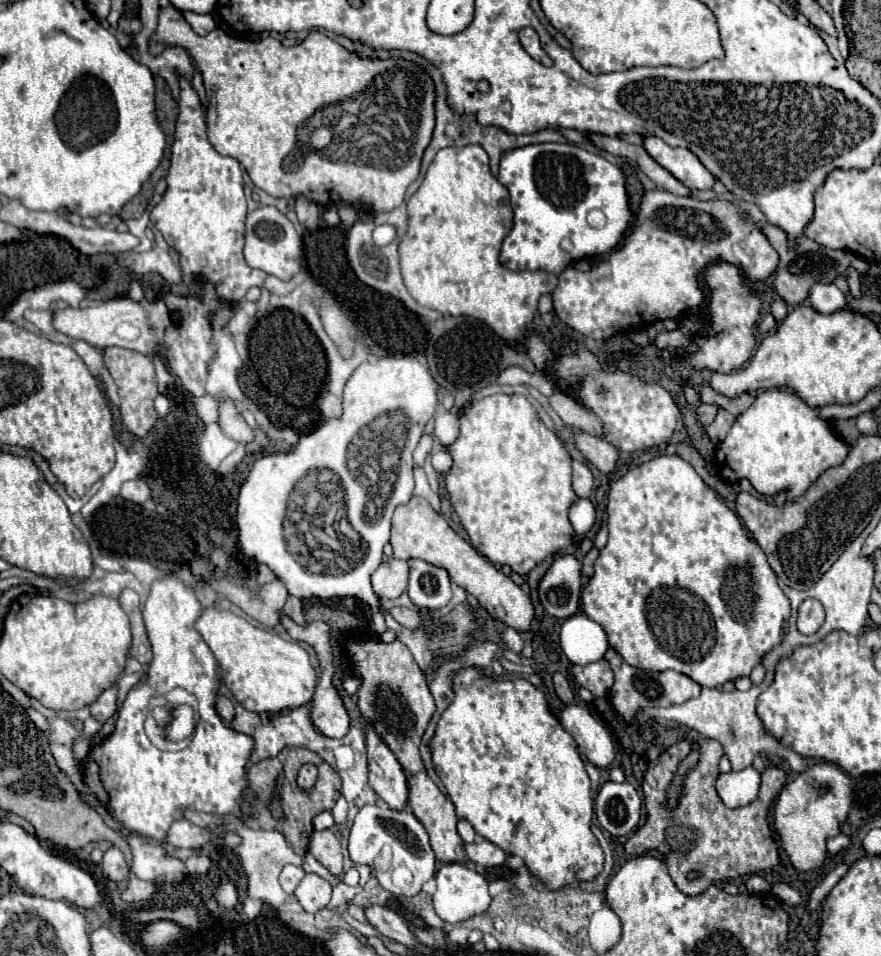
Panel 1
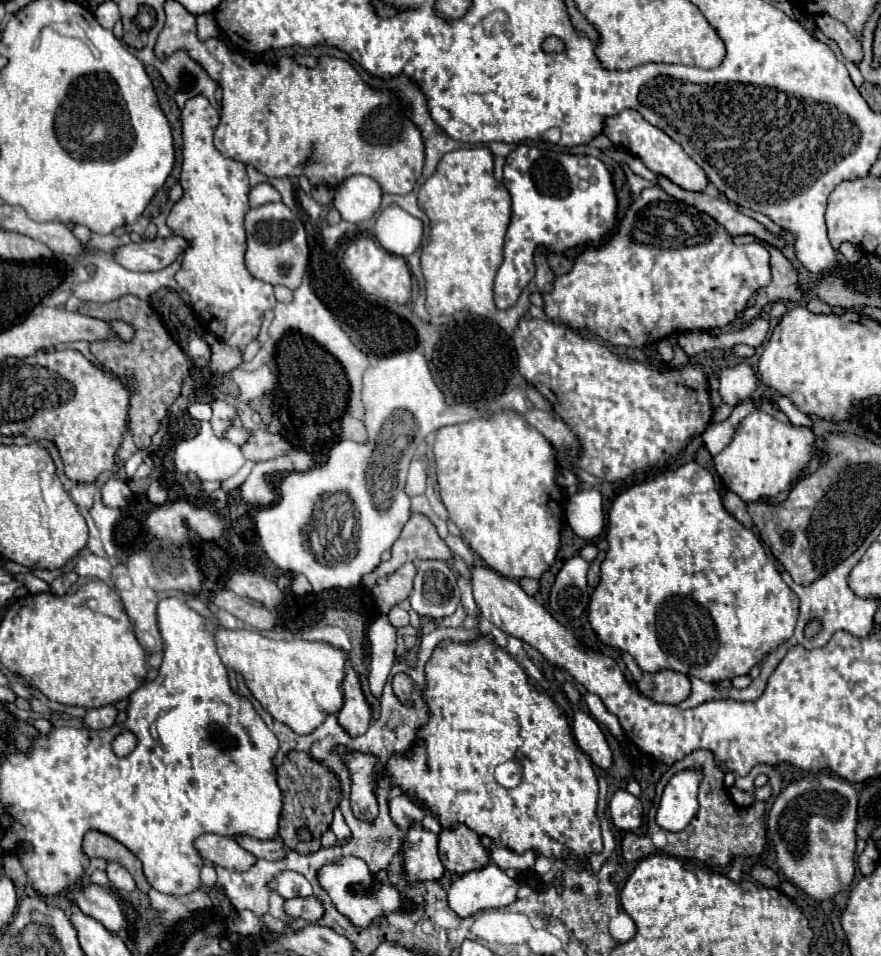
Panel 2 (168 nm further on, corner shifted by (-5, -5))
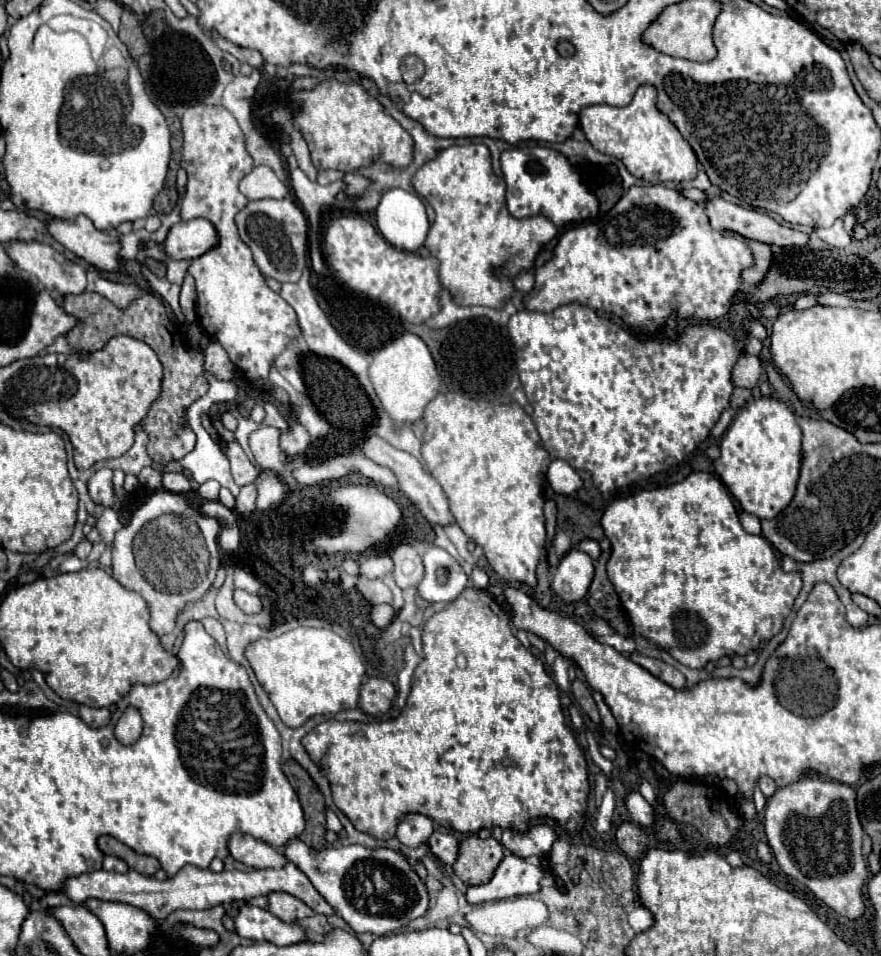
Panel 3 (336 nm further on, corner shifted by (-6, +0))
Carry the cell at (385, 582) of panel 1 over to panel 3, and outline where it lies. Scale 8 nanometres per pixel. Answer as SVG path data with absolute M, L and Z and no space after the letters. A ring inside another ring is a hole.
M398 545L392 553L394 561L394 579L398 587L416 587L424 577L422 557L414 551L412 545Z

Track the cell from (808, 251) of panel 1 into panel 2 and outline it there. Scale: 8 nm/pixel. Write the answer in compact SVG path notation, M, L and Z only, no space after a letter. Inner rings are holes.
M739 236L737 240L757 240L761 246L765 246L769 250L769 254L771 254L771 274L773 274L771 284L757 292L755 304L747 306L741 312L739 320L741 320L743 326L749 324L753 318L757 318L761 314L761 310L767 306L767 302L777 302L777 300L801 302L803 300L803 292L801 292L801 286L799 286L799 272L781 254L781 250L777 250L775 246L769 246L767 242L761 242L755 236Z

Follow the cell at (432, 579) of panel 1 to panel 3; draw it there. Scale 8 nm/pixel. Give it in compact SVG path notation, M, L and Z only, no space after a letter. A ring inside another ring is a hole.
M430 547L424 553L426 575L418 585L418 593L426 601L452 603L468 585L468 575L458 561L440 547Z

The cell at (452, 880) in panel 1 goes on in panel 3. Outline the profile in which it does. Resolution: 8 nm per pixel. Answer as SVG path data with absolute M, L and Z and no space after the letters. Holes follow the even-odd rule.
M508 853L488 883L466 889L466 899L468 903L486 903L516 895L532 895L540 889L544 875L546 873L538 865Z

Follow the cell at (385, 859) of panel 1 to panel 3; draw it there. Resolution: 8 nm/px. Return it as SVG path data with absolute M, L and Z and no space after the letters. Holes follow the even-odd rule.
M434 831L434 835L428 841L428 847L442 863L448 863L448 865L452 865L458 857L458 839L452 833Z

